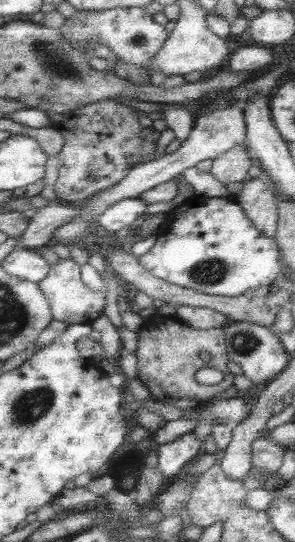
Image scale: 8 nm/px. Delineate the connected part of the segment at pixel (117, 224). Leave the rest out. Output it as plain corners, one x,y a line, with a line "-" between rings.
139,197
124,198
102,212
96,224
111,234
121,236
128,228
141,221
145,213
146,204

